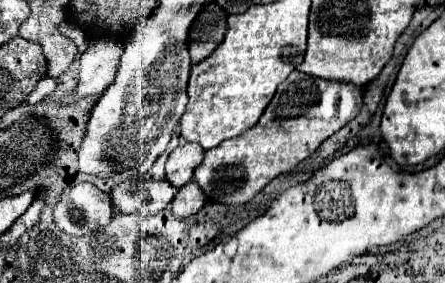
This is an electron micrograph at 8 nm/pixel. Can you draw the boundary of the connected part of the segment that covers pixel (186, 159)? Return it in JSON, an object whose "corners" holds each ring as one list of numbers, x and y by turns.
{"corners":[[184,143,178,145,166,161,166,181,180,189,182,185,186,185,192,177,194,177,194,169,202,163,204,157,204,149,196,143]]}

